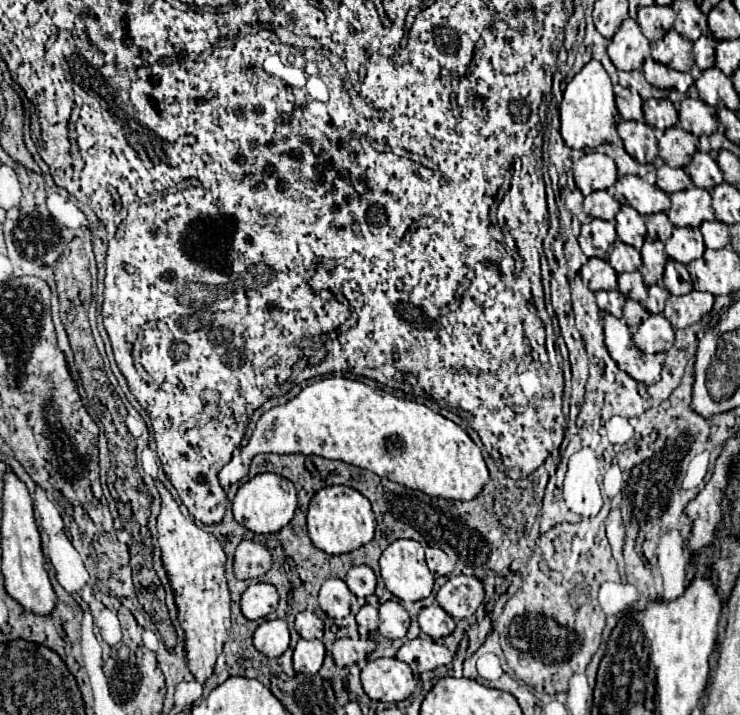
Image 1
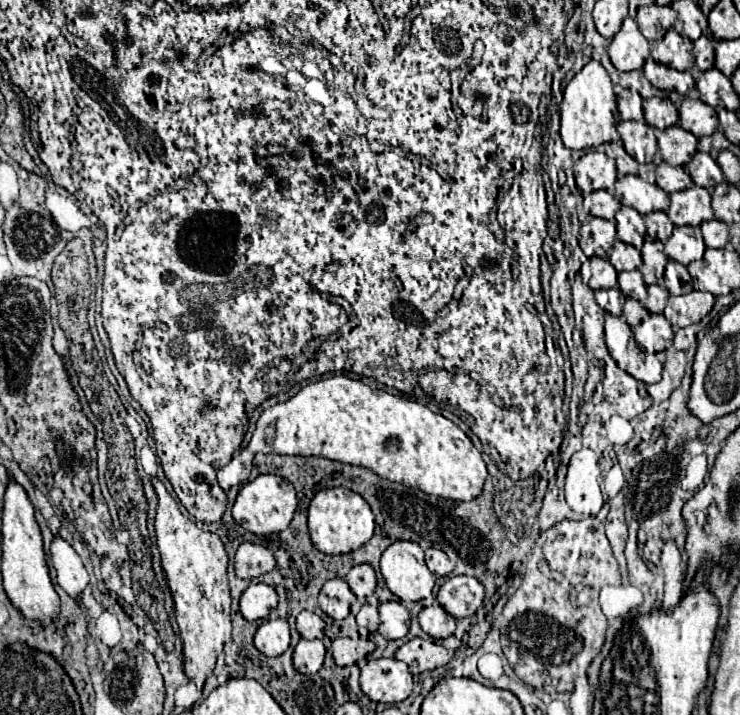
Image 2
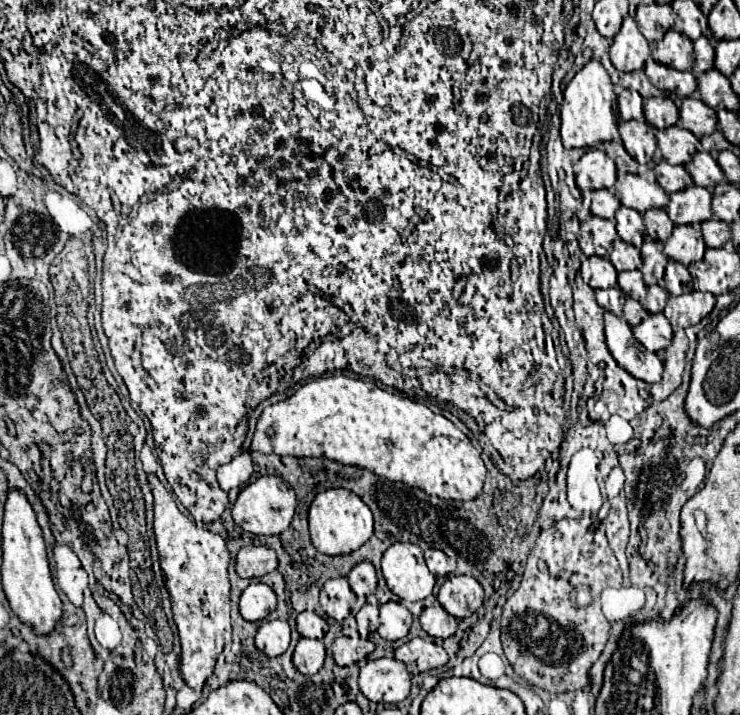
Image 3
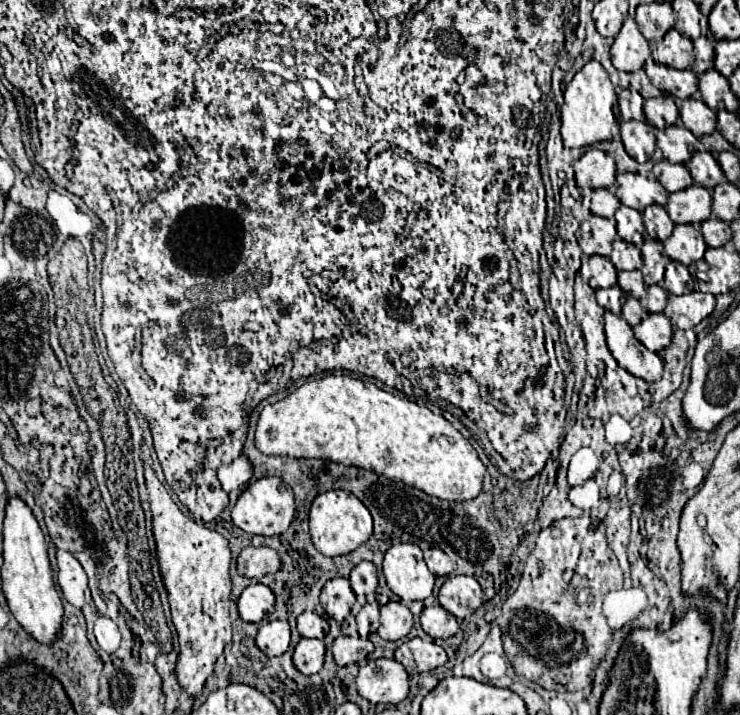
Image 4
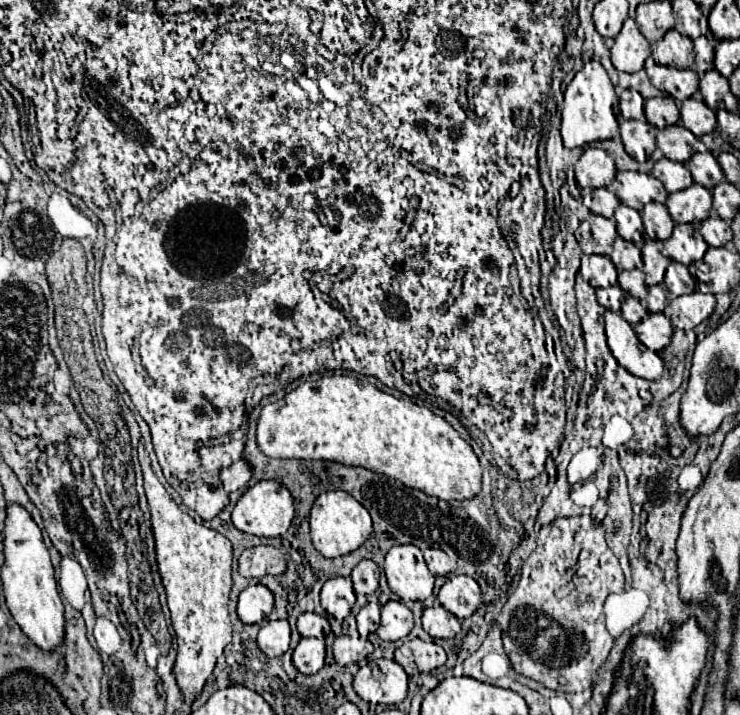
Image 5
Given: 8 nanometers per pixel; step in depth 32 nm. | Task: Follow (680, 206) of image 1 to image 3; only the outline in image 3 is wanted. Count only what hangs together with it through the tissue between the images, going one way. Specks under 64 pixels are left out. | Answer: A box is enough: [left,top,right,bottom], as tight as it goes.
[666,186,712,224]

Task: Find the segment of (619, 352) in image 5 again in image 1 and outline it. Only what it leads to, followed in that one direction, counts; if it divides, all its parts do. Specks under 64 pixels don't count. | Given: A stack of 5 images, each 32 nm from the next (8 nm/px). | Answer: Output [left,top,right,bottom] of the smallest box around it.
[604,314,660,384]

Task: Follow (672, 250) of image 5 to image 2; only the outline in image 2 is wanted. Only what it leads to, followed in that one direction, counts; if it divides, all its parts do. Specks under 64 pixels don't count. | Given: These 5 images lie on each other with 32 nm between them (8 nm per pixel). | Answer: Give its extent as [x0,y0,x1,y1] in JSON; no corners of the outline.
[664,226,706,264]

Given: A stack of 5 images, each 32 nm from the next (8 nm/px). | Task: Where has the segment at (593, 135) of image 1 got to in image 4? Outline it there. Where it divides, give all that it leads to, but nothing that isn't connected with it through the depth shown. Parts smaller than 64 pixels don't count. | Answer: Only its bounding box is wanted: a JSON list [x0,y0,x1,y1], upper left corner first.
[560,60,618,148]

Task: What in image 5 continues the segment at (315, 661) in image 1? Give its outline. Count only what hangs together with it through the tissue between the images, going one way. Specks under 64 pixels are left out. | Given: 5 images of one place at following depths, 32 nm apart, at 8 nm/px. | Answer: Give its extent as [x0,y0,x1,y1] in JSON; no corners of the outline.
[292,638,324,674]

